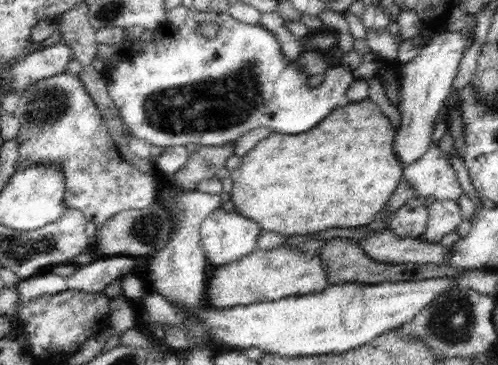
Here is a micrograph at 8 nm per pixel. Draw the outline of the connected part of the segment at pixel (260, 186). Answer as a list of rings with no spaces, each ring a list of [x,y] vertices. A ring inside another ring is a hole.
[[[369,96],[360,102],[349,102],[343,107],[335,108],[312,130],[300,134],[300,136],[284,136],[284,134],[271,133],[268,138],[264,138],[242,157],[242,162],[238,168],[230,172],[233,180],[233,187],[230,192],[230,200],[234,203],[235,212],[253,220],[258,224],[262,231],[270,231],[280,234],[282,238],[295,235],[312,235],[315,232],[323,231],[332,227],[361,227],[370,224],[378,212],[384,210],[388,200],[392,198],[396,186],[403,178],[403,164],[394,153],[394,132],[391,121],[382,112],[378,103],[374,102]]]

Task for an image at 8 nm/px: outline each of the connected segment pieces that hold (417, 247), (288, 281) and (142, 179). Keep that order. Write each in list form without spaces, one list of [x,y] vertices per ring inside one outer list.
[[[390,228],[378,231],[363,238],[360,247],[366,255],[386,264],[444,264],[450,252],[450,246],[442,243],[430,243],[420,237],[398,237]]]
[[[282,244],[268,250],[254,249],[236,262],[212,267],[206,282],[206,296],[210,307],[224,309],[316,294],[328,285],[328,275],[318,255],[306,255]]]
[[[68,72],[31,84],[16,104],[14,117],[22,126],[17,132],[16,168],[56,163],[64,171],[64,201],[70,209],[82,211],[87,222],[102,227],[115,214],[148,208],[157,200],[161,182],[158,171],[142,172],[124,160],[113,145],[100,109],[82,81]]]

